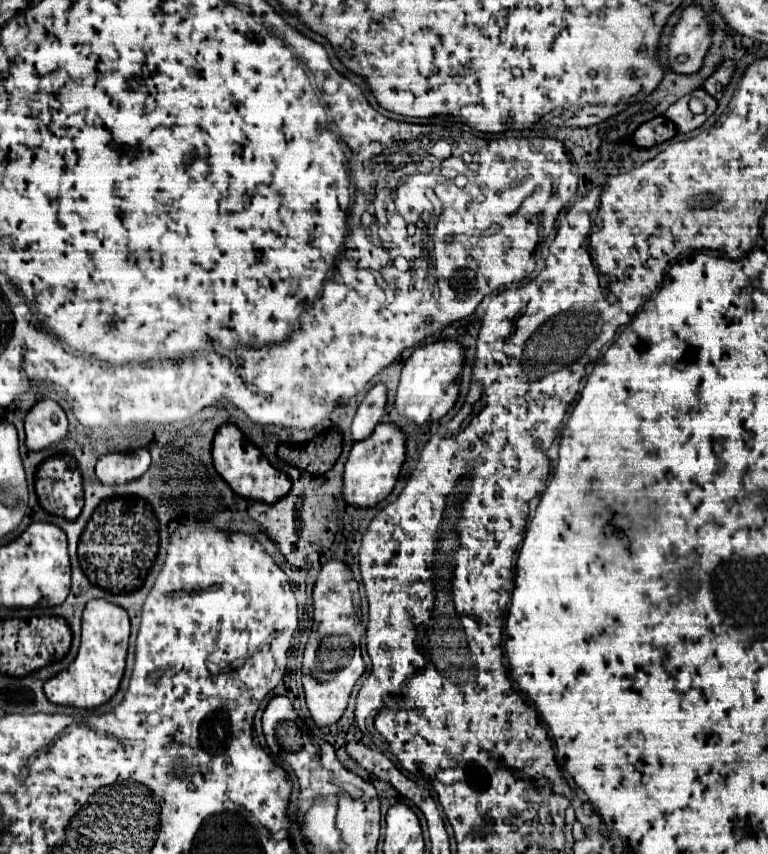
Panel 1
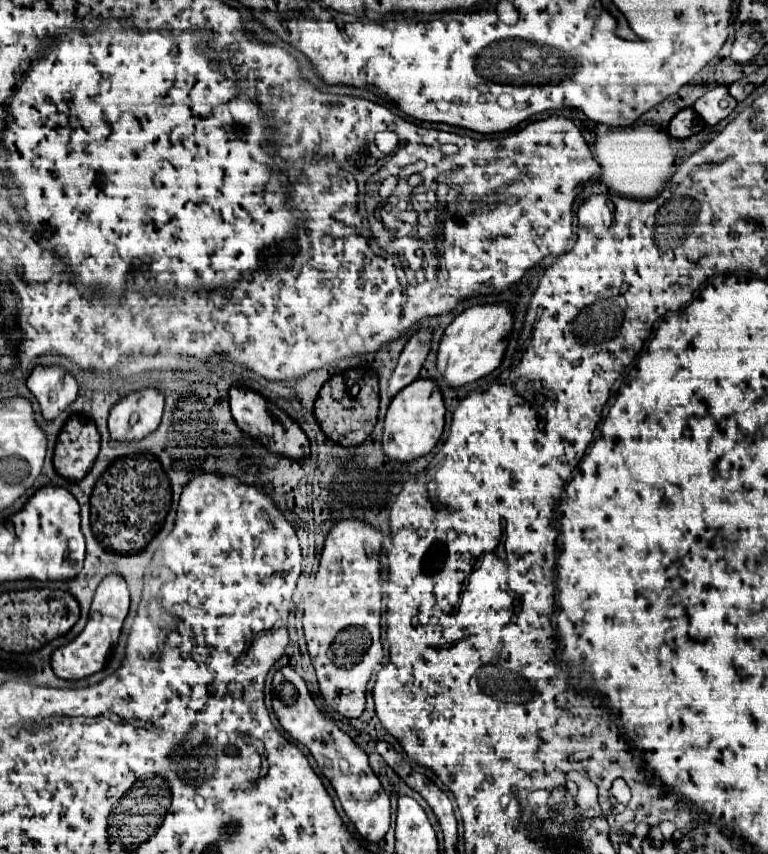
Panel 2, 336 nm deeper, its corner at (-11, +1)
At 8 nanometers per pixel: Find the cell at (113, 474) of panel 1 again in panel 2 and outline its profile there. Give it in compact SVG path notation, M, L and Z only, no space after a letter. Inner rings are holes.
M142 388L130 392L112 406L108 430L116 440L140 440L158 428L162 408L164 408L162 390Z

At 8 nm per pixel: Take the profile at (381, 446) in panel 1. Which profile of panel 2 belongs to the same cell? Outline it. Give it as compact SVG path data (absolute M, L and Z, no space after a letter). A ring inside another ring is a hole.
M418 378L412 384L404 386L404 390L400 390L392 398L392 404L384 420L384 438L382 438L384 454L400 462L410 462L428 454L436 446L444 430L444 414L446 408L442 400L442 390L434 380Z

